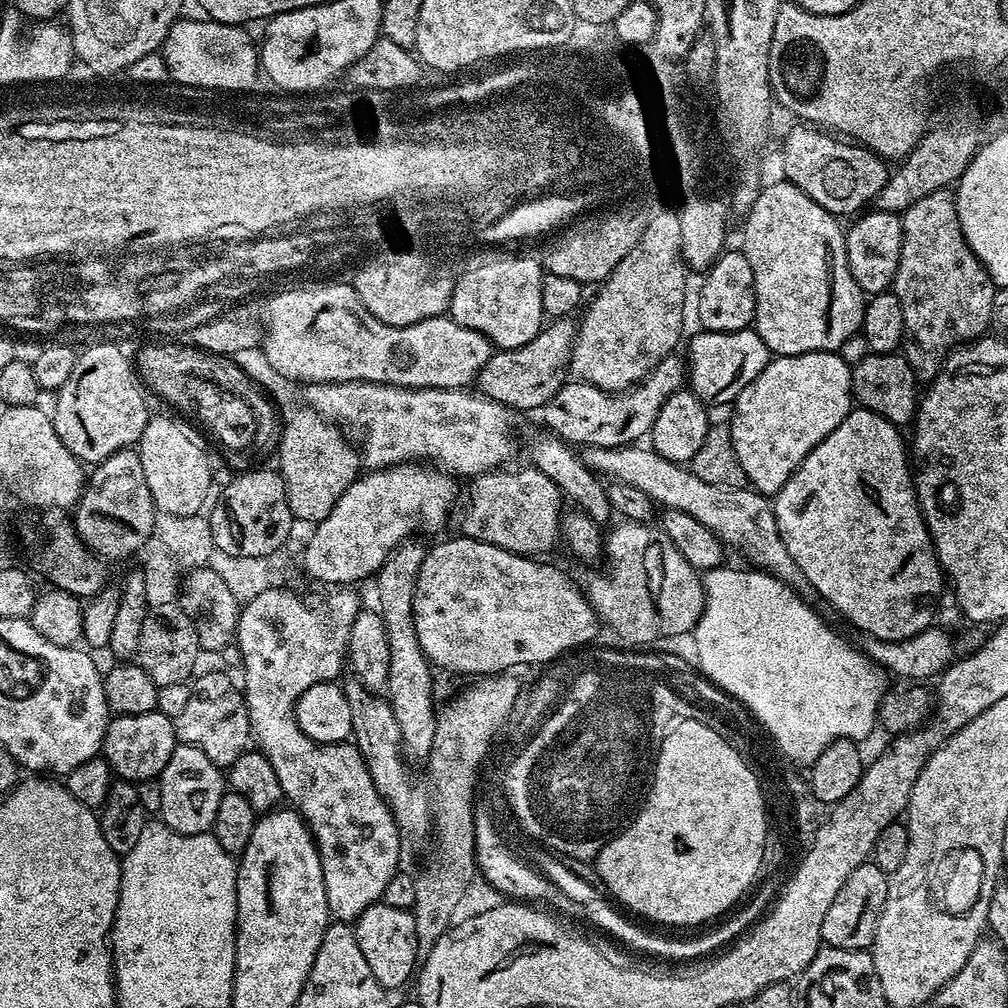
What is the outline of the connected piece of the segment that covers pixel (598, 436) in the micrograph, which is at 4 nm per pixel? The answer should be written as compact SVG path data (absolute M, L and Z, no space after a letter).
M673 354L662 358L662 362L658 362L639 384L615 394L603 392L593 384L565 382L542 409L544 424L548 427L545 429L572 446L584 448L622 448L643 441L640 439L651 433L666 398L685 387L686 364L678 357Z

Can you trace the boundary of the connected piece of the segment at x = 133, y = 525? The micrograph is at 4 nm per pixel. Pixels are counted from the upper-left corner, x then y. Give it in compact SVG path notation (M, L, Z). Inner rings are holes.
M132 448L123 449L95 465L77 501L77 510L74 527L96 555L116 560L137 553L151 536L157 518L139 453Z

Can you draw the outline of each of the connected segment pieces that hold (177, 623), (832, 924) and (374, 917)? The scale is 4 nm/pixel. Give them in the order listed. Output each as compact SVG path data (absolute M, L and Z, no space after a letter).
M179 603L153 604L142 622L142 634L138 634L138 650L134 660L142 670L146 670L146 674L150 674L157 688L174 686L193 679L194 658L200 649L198 630L194 630L194 622L186 618Z
M865 862L858 866L842 882L842 890L838 890L834 902L830 902L830 910L822 918L821 941L830 948L846 950L868 950L874 942L874 934L878 930L878 918L882 918L882 910L888 897L890 876L873 862Z
M377 902L354 921L356 941L370 966L374 970L374 978L386 990L400 988L404 983L413 979L418 968L416 959L416 927L414 926L414 915L409 909L394 909L383 902Z

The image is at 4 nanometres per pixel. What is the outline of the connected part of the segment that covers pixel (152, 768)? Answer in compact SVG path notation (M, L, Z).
M158 711L137 716L117 715L108 721L102 755L112 767L113 773L121 780L129 782L156 780L166 762L170 762L170 754L174 754L177 743L173 717L164 716Z

